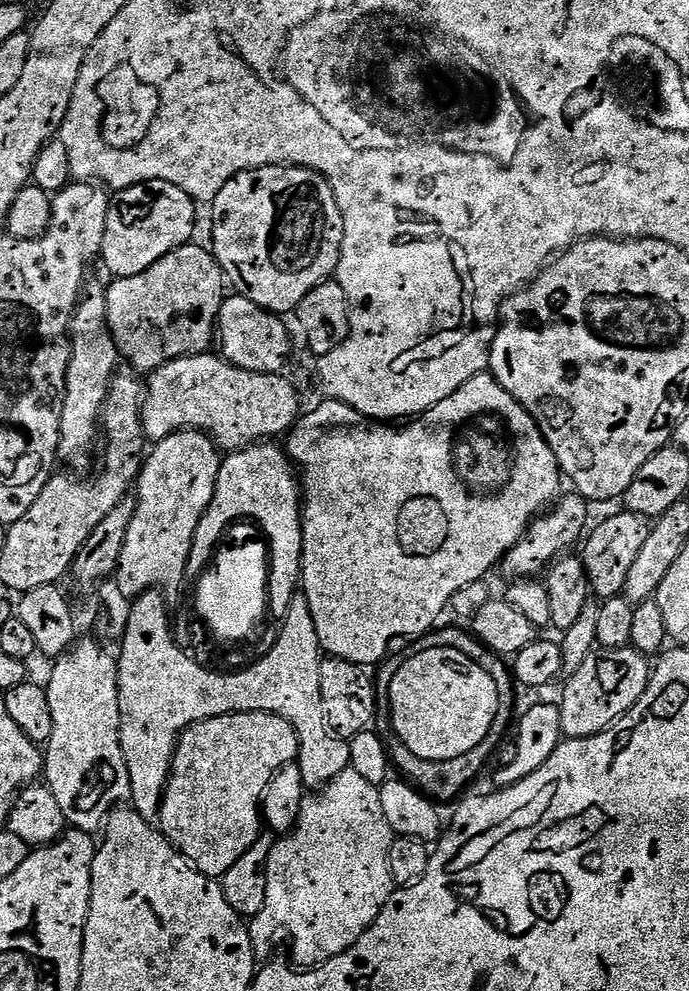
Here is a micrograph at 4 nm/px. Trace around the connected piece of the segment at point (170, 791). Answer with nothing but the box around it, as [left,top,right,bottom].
[158,712,300,878]

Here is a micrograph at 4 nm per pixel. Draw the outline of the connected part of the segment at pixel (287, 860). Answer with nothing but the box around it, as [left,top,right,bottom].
[248,766,394,970]

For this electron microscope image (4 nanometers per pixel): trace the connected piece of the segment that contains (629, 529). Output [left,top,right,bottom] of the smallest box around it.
[582,511,652,601]

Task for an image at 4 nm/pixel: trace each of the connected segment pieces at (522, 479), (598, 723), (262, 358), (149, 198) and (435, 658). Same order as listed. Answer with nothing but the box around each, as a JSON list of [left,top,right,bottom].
[[286,374,562,666],[558,646,649,740],[216,294,292,376],[102,180,196,277],[390,648,498,760]]

